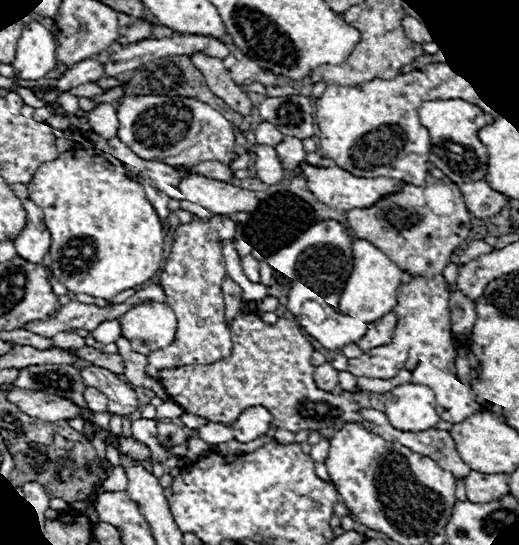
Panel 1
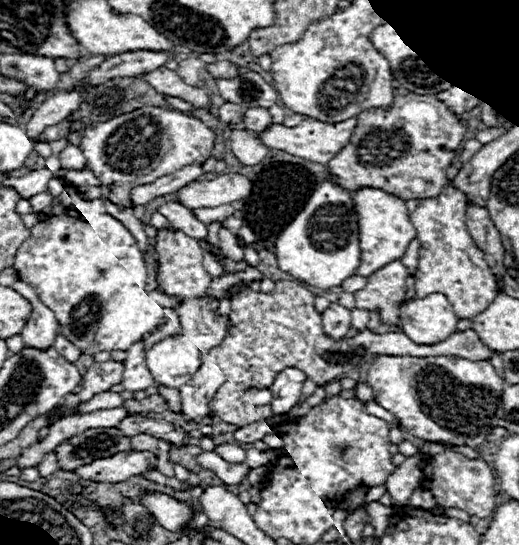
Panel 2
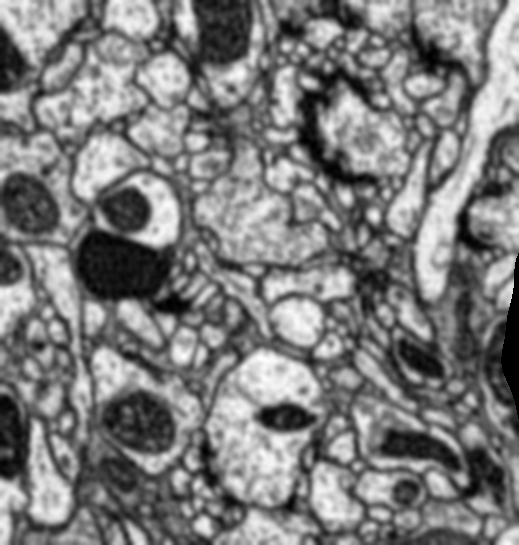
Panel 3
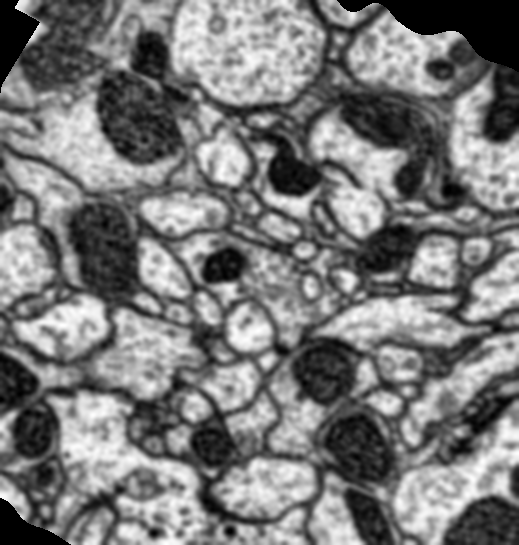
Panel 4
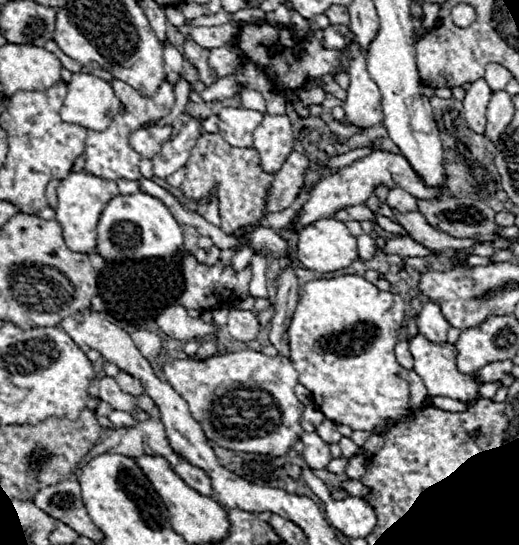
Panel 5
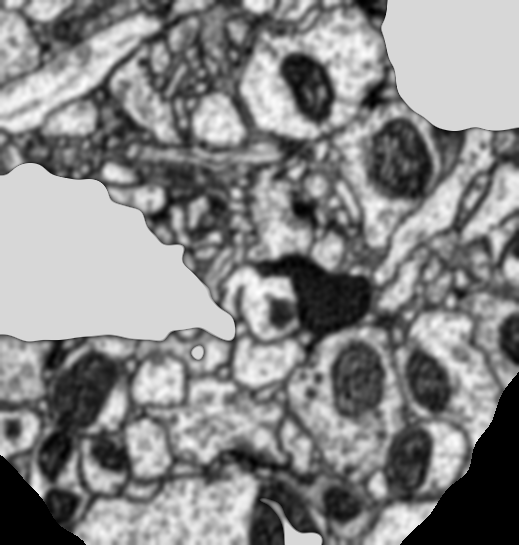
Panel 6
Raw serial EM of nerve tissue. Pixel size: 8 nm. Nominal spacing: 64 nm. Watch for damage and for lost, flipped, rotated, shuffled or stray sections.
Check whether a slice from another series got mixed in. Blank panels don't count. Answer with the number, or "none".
4

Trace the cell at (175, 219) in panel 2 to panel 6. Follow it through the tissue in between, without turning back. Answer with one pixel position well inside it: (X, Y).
(316, 185)

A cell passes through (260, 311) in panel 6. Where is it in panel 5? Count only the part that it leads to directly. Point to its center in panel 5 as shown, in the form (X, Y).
(138, 226)

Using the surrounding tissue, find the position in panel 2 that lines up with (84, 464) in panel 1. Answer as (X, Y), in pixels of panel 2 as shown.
(162, 512)

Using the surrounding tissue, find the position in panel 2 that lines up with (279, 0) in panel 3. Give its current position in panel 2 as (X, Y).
(447, 461)

